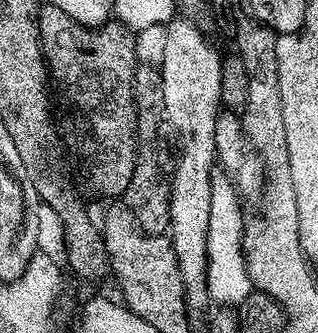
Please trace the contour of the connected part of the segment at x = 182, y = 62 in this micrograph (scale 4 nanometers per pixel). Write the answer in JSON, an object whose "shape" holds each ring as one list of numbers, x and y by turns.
{"shape":[[173,19,165,25,163,59,159,66,163,87,164,120,171,119,176,140,181,140,181,158,172,170,176,186,169,191,173,203,173,218,169,237,183,275,185,296,190,310,197,311,207,305,205,292,205,236,209,222,209,199,214,186,209,186,209,176,215,173,213,152,213,123,215,114,222,108,221,63,215,50,189,19]]}

